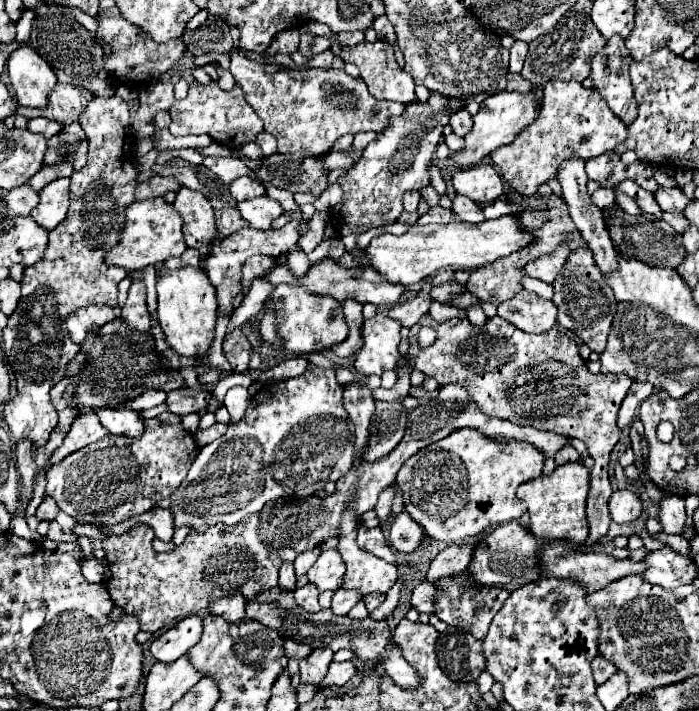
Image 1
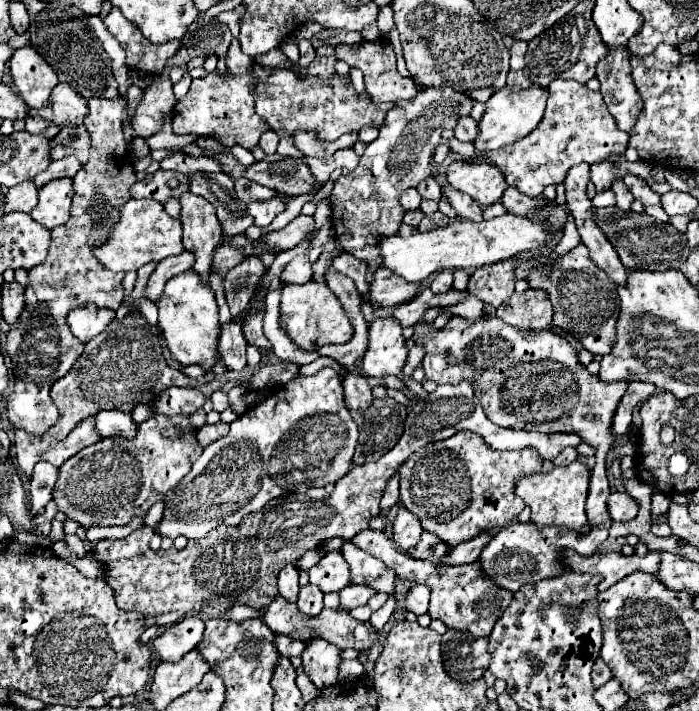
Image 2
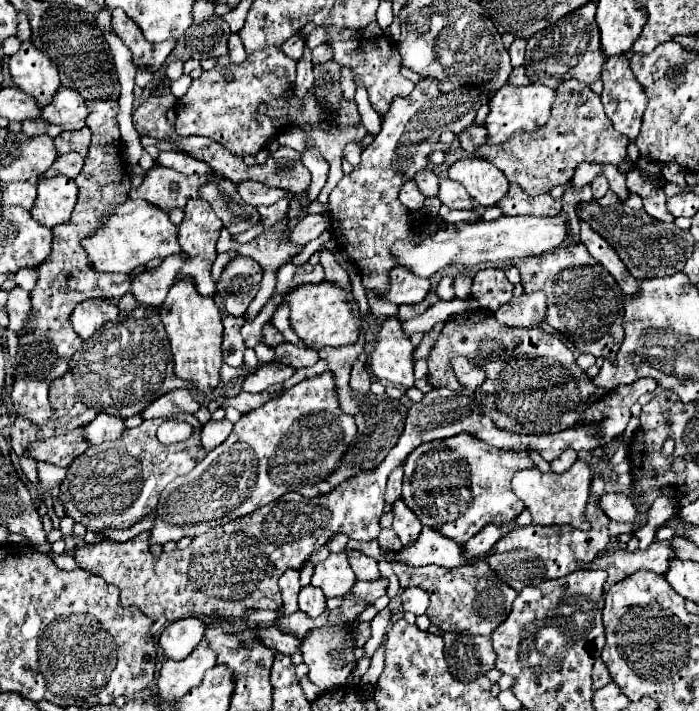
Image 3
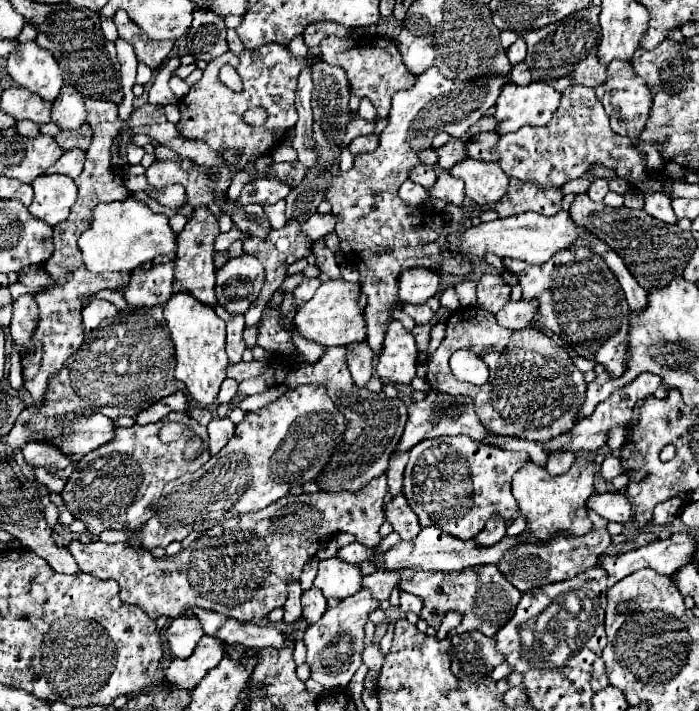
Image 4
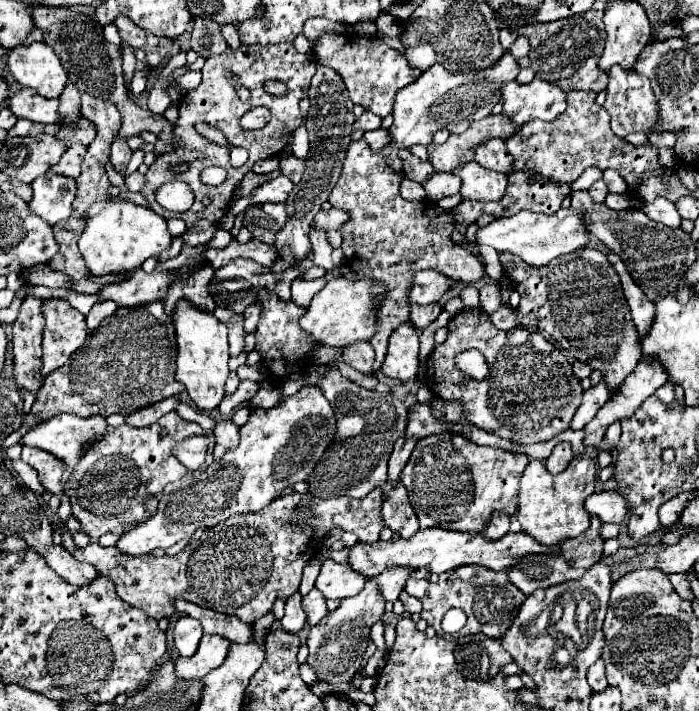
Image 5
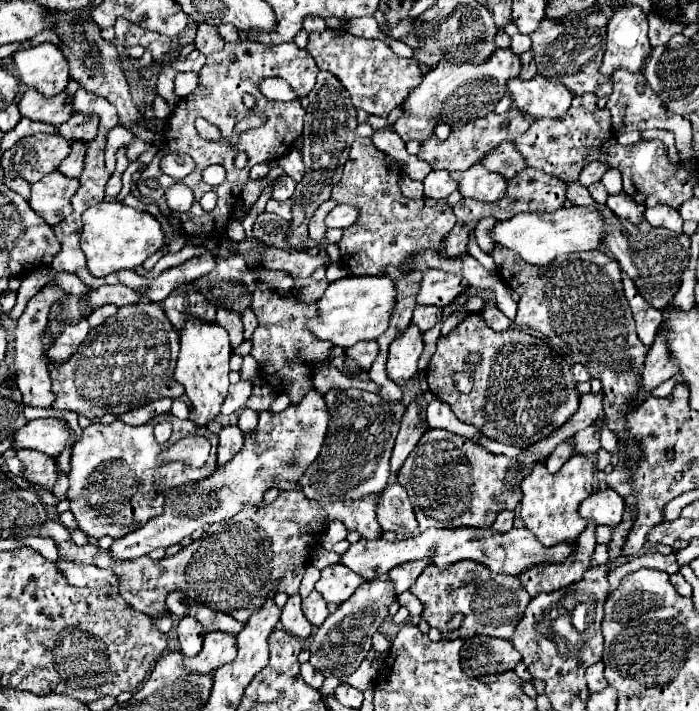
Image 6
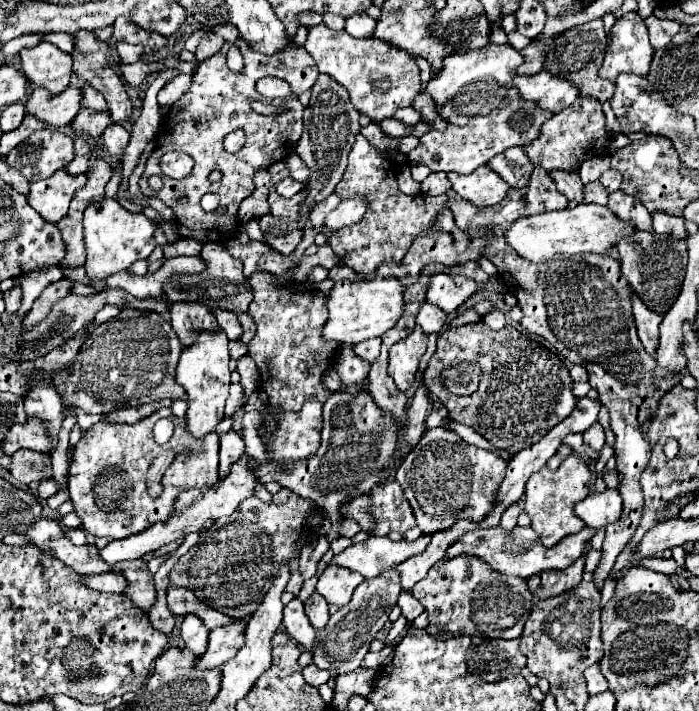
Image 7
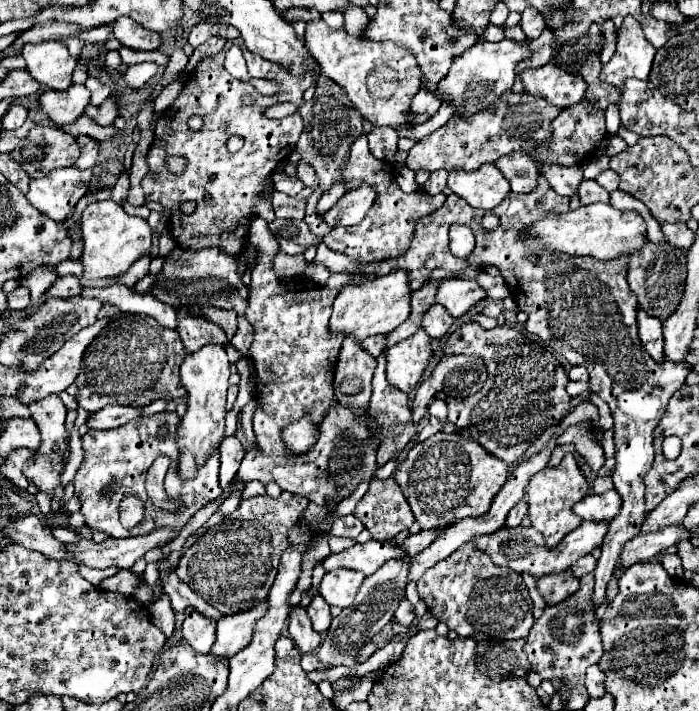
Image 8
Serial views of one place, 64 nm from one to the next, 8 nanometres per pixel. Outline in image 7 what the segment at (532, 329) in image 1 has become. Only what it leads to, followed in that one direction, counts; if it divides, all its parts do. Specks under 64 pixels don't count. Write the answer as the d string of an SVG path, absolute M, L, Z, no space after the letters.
M494 308L494 310L486 312L486 318L482 316L482 320L484 320L484 324L486 324L488 328L492 328L492 330L500 330L500 328L504 328L504 326L506 326L504 314L502 314L502 310L498 310L498 308Z

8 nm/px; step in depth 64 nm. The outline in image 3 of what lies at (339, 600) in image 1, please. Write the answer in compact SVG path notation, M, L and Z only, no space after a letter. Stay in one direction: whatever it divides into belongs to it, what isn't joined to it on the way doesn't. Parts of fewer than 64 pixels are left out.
M374 580L374 582L356 582L354 588L350 590L350 598L362 600L366 604L372 604L376 598L380 598L382 594L386 594L388 588L388 580Z

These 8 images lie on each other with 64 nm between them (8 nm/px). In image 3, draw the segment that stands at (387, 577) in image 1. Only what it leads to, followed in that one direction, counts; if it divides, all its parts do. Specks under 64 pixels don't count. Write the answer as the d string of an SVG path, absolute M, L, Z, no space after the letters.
M348 550L348 562L352 566L352 570L356 572L356 580L380 580L384 578L378 570L378 562L364 556L362 552L358 550Z

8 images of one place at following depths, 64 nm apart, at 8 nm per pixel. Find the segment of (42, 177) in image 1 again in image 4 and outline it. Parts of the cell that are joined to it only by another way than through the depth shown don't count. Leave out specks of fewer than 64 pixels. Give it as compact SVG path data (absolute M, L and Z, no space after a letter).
M74 148L64 152L60 160L48 168L48 174L64 174L64 176L76 178L82 172L82 168L84 168L84 152Z

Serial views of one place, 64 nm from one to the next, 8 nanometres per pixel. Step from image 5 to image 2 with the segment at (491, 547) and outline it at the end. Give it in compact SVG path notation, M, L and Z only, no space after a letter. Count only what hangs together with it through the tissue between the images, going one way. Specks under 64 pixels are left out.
M422 532L420 544L416 544L416 548L412 548L412 552L408 552L408 554L412 558L424 558L424 560L440 562L444 552L448 552L448 544L444 544L442 540L436 540L436 536L432 536L430 532Z

